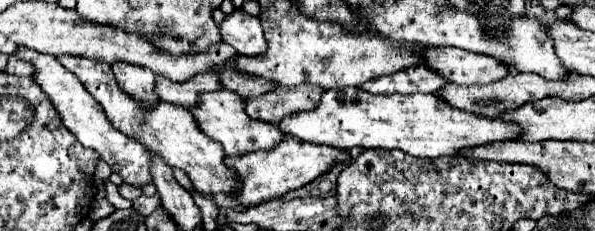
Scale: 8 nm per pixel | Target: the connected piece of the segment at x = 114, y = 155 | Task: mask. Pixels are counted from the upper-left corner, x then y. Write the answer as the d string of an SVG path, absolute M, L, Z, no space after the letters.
M21 48L21 52L17 52L17 56L21 56L23 60L29 60L31 64L35 64L37 72L35 72L33 78L49 94L53 106L61 114L63 124L77 136L77 140L83 146L93 148L113 168L113 172L117 172L123 178L123 182L127 182L131 186L137 186L137 188L143 188L145 184L153 184L151 170L149 170L149 164L151 164L149 150L145 150L135 140L129 140L125 134L117 132L113 128L113 124L109 124L101 104L83 88L83 84L77 80L77 76L73 72L63 68L53 56L39 54L39 52L33 52L29 48Z

